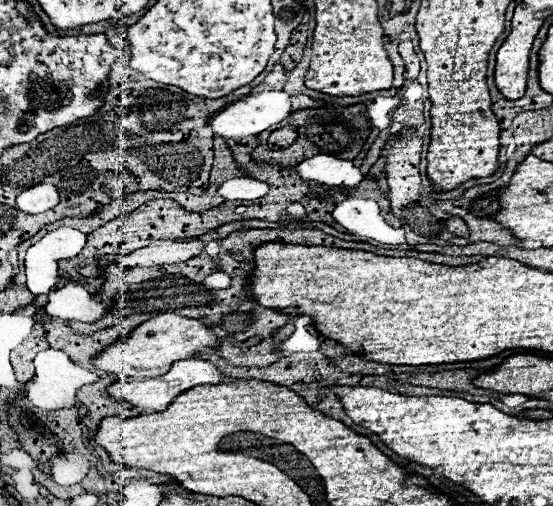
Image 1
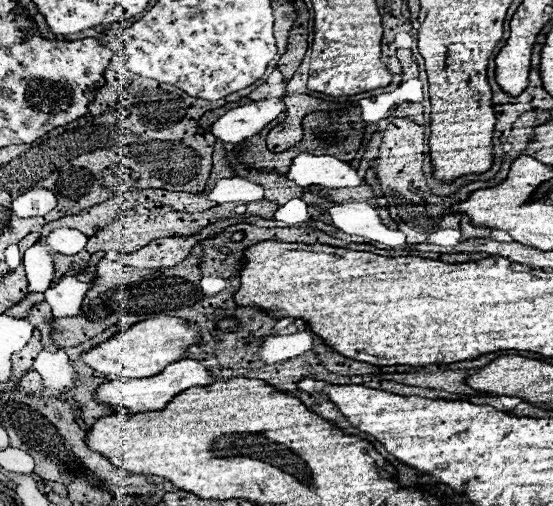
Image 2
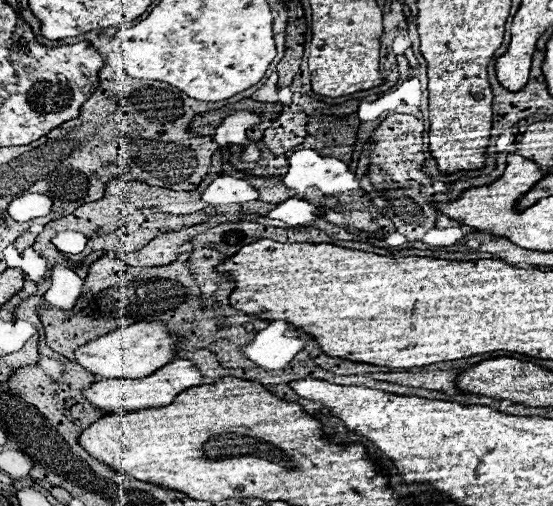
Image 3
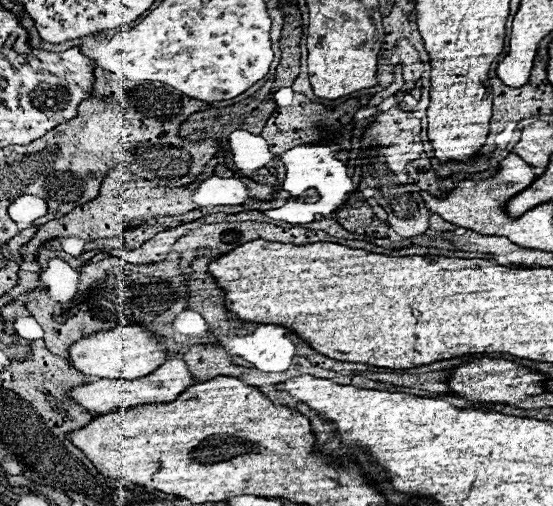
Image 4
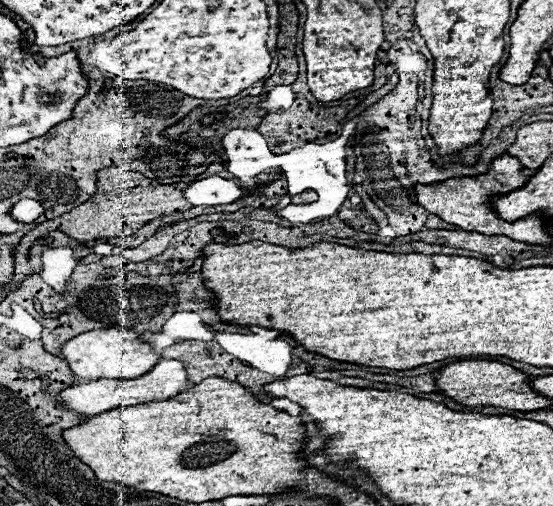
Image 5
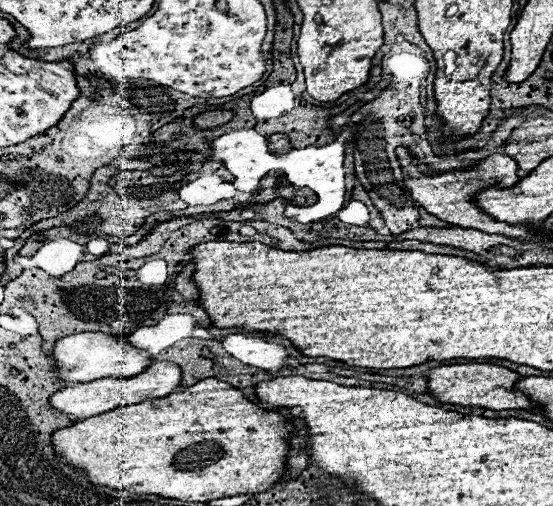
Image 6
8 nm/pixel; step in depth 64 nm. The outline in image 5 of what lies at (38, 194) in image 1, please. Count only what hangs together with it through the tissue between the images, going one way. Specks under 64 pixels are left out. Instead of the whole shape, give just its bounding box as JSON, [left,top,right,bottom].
[12,198,44,224]

